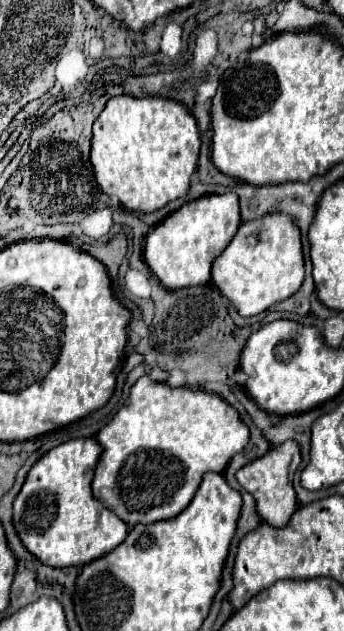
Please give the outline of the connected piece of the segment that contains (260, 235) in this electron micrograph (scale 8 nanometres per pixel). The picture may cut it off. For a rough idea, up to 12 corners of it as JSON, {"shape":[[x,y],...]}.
{"shape":[[290,216],[242,222],[212,284],[240,316],[304,280]]}

